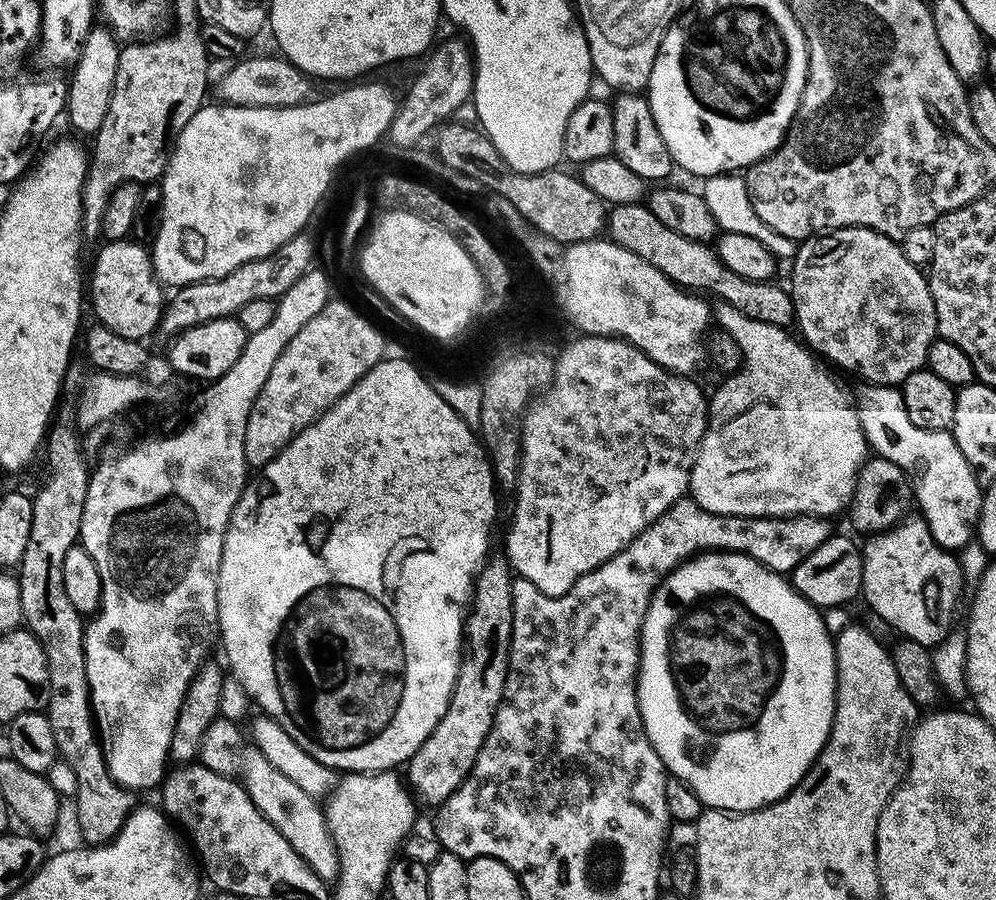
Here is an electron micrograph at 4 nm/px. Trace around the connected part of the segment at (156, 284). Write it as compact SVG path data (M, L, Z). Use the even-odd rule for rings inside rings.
M131 238L110 240L101 245L92 260L92 273L86 276L86 296L89 301L92 299L95 323L114 330L114 334L122 338L147 341L166 303L166 292L152 269L149 249Z

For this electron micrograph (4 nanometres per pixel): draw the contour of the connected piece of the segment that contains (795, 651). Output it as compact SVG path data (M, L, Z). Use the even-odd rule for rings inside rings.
M706 552L702 556L693 556L674 569L656 589L640 632L640 675L636 693L642 722L665 769L689 784L705 806L723 808L725 812L753 812L756 808L774 804L792 791L792 787L808 773L816 755L823 750L836 709L836 646L833 637L828 637L820 616L823 616L821 609L796 591L781 573L770 571L764 564L741 552Z

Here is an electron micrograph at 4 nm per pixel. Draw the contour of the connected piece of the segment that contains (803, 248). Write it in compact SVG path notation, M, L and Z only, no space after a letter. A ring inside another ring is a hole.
M835 228L832 232L822 232L819 236L810 236L797 247L796 256L790 262L792 268L792 305L796 311L794 317L795 327L800 327L804 340L809 349L815 352L817 357L823 358L829 365L837 364L844 372L864 380L865 385L883 384L885 386L900 386L904 380L910 378L916 371L923 369L928 363L928 351L933 342L938 338L936 330L936 311L934 310L934 298L930 294L928 277L920 272L908 261L906 253L900 249L901 245L889 236L878 234L869 228Z

